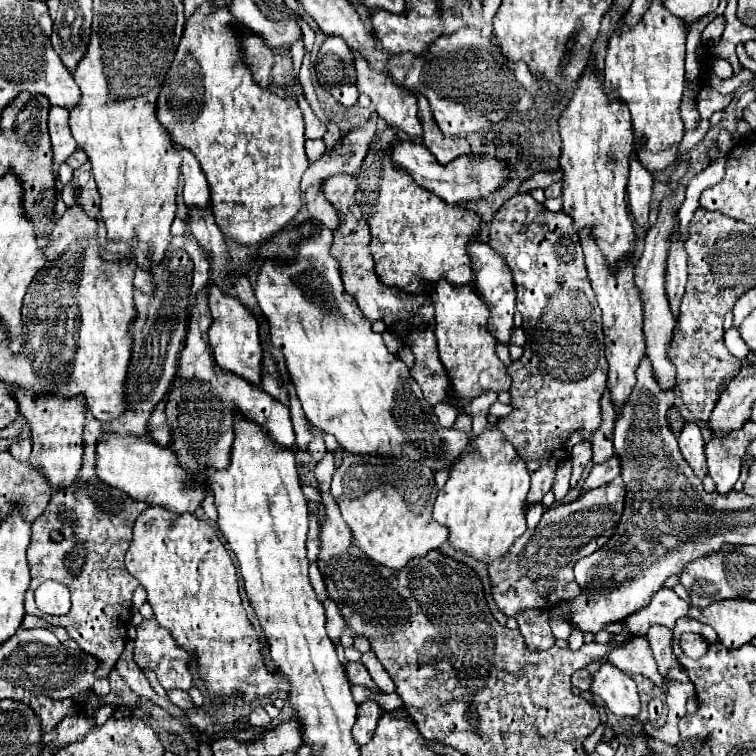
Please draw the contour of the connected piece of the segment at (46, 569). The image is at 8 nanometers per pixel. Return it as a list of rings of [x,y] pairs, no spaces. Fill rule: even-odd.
[[[79,477],[67,491],[55,491],[45,513],[31,527],[31,543],[27,547],[27,561],[31,569],[31,583],[25,595],[25,611],[61,625],[69,631],[77,645],[99,659],[95,679],[109,677],[119,659],[127,627],[131,623],[131,599],[139,581],[123,567],[123,557],[131,545],[131,531],[137,515],[147,507],[99,481],[99,489],[85,489],[85,477]],[[47,579],[55,579],[71,591],[71,611],[65,617],[51,617],[37,609],[33,591]]]

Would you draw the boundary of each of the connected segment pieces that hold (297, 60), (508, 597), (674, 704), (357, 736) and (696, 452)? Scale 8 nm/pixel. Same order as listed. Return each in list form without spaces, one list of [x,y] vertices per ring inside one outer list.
[[[299,39],[299,43],[295,43],[295,47],[291,47],[291,55],[293,55],[293,70],[299,74],[303,62],[303,55],[305,55],[303,39]]]
[[[615,477],[611,483],[583,493],[573,503],[545,509],[539,525],[533,531],[525,531],[507,555],[495,559],[487,569],[499,611],[505,617],[517,617],[527,609],[549,611],[561,601],[579,597],[581,587],[573,577],[573,565],[611,539],[623,507],[625,483],[621,477]]]
[[[671,681],[669,683],[671,687],[667,689],[667,707],[669,707],[669,713],[667,713],[667,721],[673,721],[677,723],[683,715],[687,715],[685,711],[685,701],[689,697],[695,696],[695,687],[689,681],[687,683],[681,683],[678,681]]]
[[[365,701],[359,705],[359,717],[353,725],[353,739],[359,745],[367,745],[375,733],[379,721],[379,705],[375,701]]]
[[[687,421],[687,427],[683,427],[683,431],[679,433],[677,443],[683,453],[683,459],[687,459],[695,475],[703,479],[707,475],[707,463],[705,463],[705,441],[701,429],[695,423]]]

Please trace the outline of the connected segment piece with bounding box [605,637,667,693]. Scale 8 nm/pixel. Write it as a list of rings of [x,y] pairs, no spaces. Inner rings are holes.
[[[633,637],[627,645],[613,649],[605,657],[605,663],[613,663],[617,669],[621,669],[627,675],[647,675],[655,683],[655,687],[659,687],[663,693],[667,689],[667,683],[657,671],[653,651],[645,637]]]

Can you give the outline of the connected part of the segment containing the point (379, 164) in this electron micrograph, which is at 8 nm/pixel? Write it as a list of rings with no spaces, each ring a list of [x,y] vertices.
[[[393,129],[375,135],[371,149],[359,169],[359,189],[355,193],[357,205],[371,227],[369,247],[375,259],[375,273],[379,281],[411,295],[425,293],[427,285],[433,287],[439,279],[445,279],[451,285],[471,283],[473,271],[467,257],[467,243],[477,241],[477,229],[481,225],[479,215],[463,207],[443,203],[427,189],[413,183],[411,175],[395,167],[387,155],[387,149],[393,141]]]

